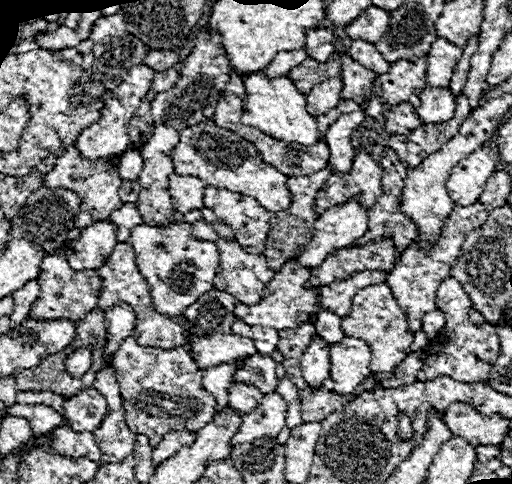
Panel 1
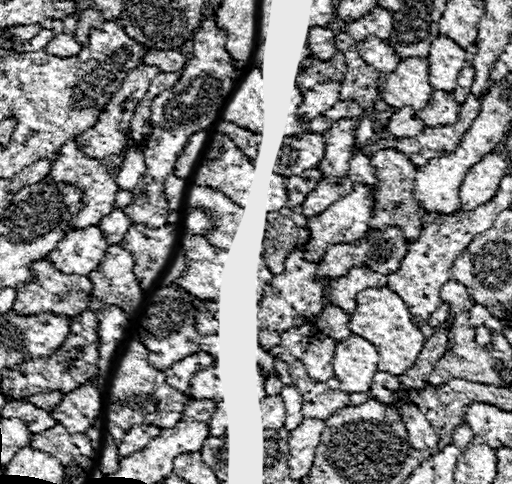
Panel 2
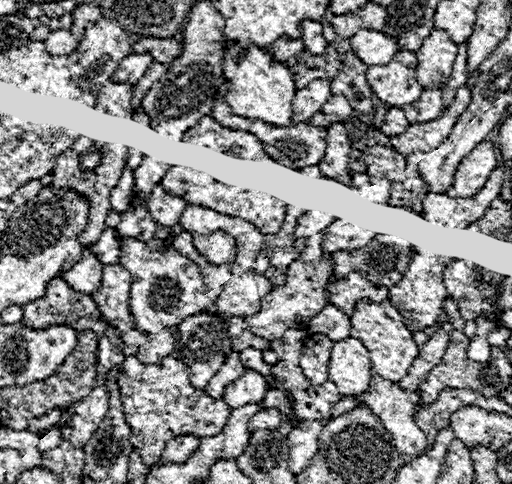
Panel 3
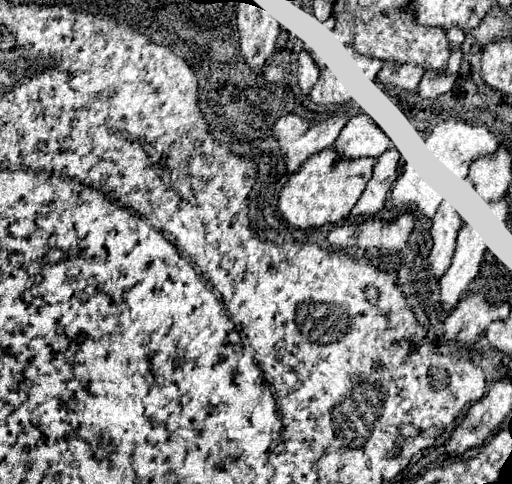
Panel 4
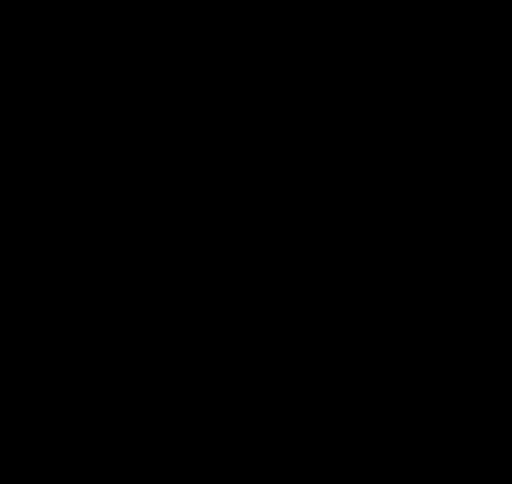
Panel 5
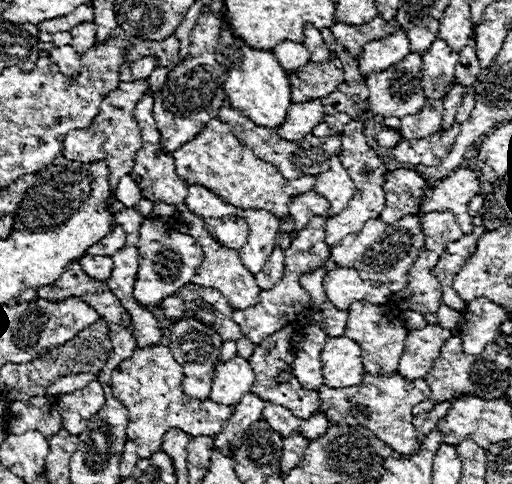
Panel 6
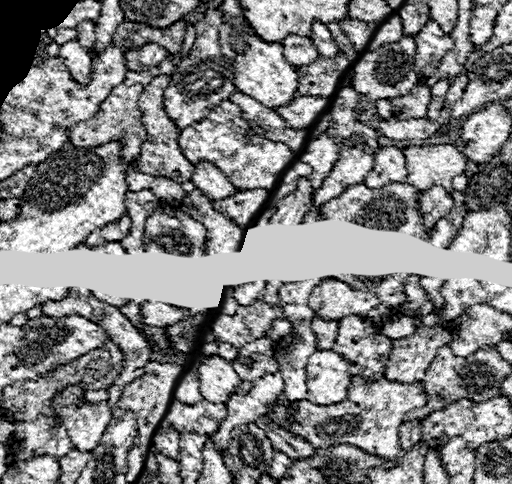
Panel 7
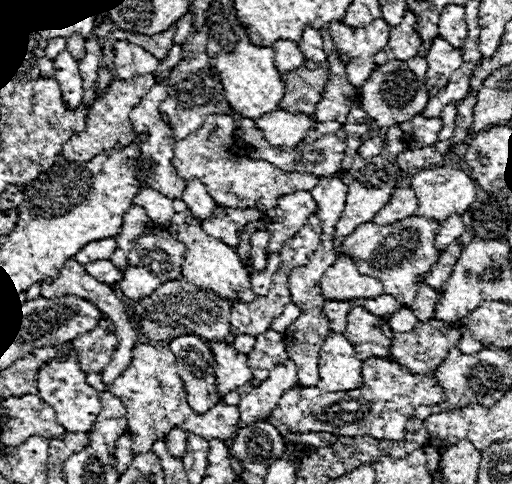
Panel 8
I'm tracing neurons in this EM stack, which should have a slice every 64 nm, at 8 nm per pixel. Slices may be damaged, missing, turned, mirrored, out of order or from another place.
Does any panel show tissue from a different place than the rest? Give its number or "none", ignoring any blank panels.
4

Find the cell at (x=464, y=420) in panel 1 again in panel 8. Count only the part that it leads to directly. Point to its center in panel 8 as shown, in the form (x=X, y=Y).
(x=504, y=422)

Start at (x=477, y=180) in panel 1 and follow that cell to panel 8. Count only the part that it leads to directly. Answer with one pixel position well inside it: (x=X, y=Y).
(x=442, y=191)

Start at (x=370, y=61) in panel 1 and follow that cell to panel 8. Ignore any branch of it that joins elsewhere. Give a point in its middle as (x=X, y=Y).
(x=404, y=45)

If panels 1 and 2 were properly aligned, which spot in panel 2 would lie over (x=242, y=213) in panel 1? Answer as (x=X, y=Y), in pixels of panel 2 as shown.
(x=212, y=207)

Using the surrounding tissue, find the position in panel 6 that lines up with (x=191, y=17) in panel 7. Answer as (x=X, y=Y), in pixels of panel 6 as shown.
(x=182, y=27)

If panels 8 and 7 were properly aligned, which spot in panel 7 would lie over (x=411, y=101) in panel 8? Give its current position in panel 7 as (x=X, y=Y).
(x=401, y=81)

